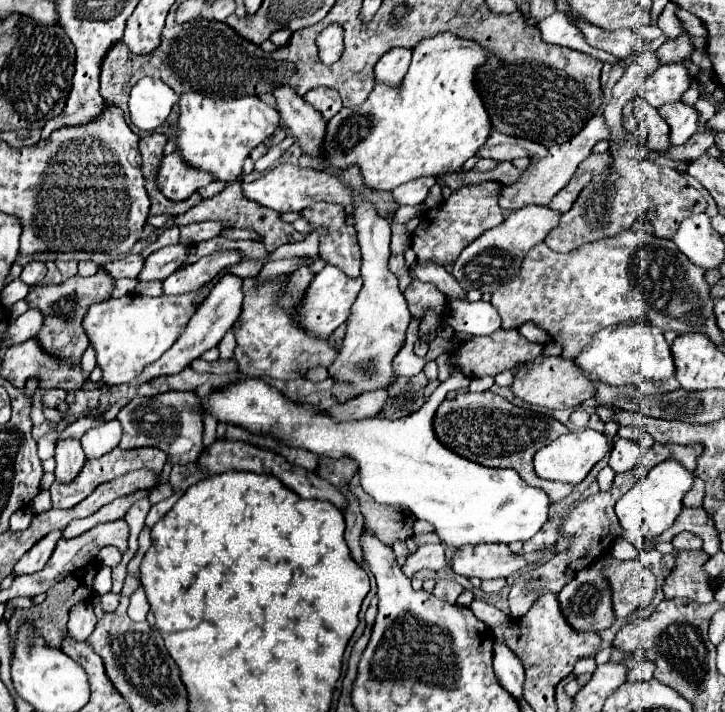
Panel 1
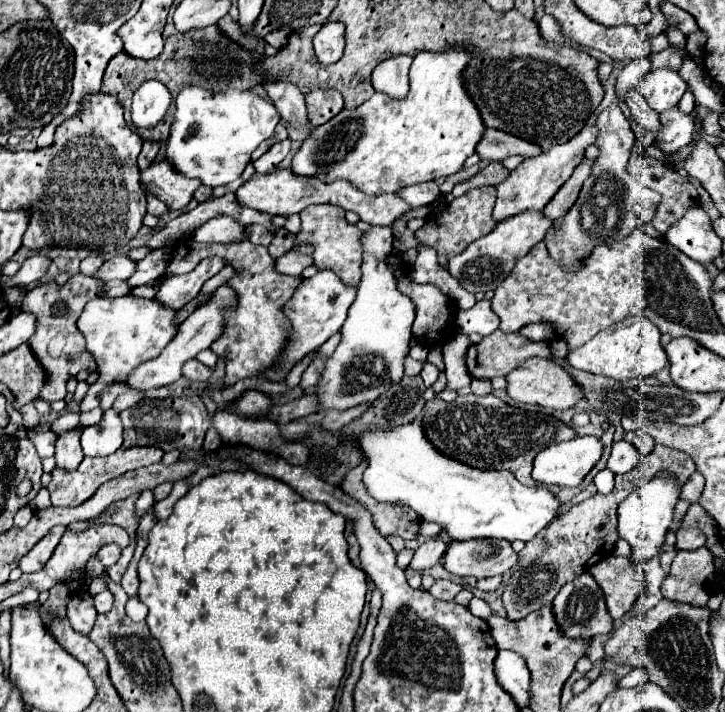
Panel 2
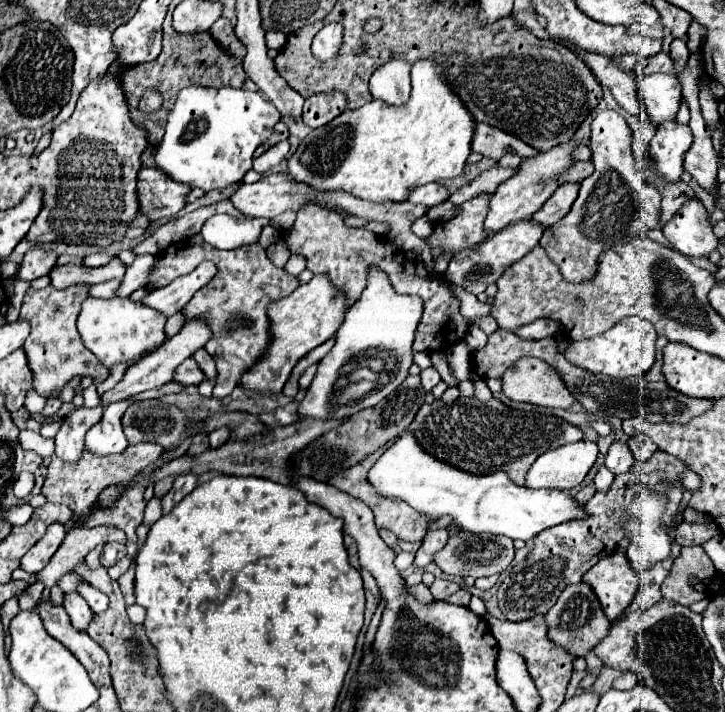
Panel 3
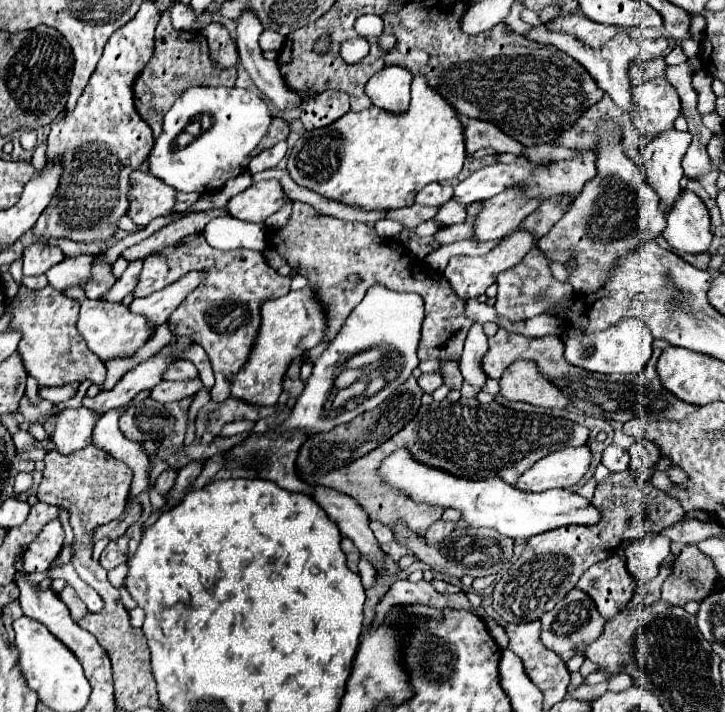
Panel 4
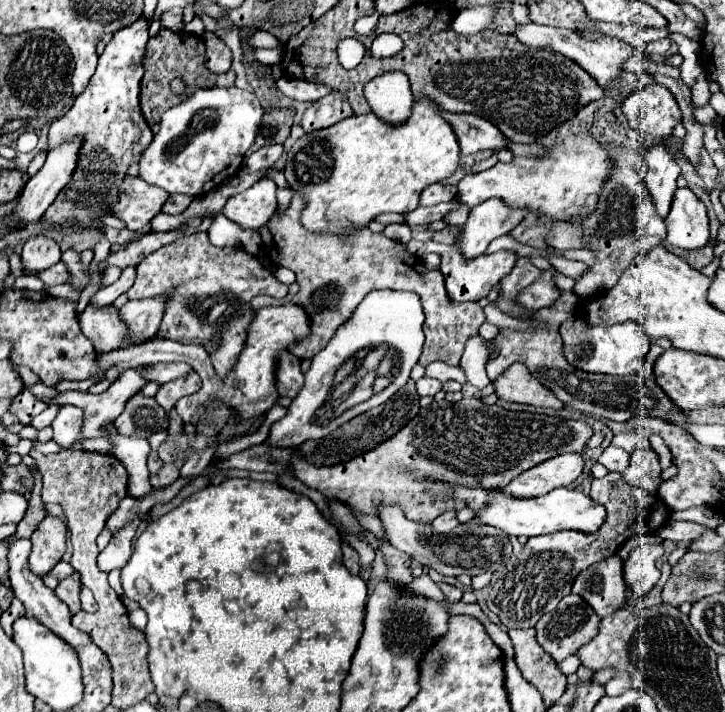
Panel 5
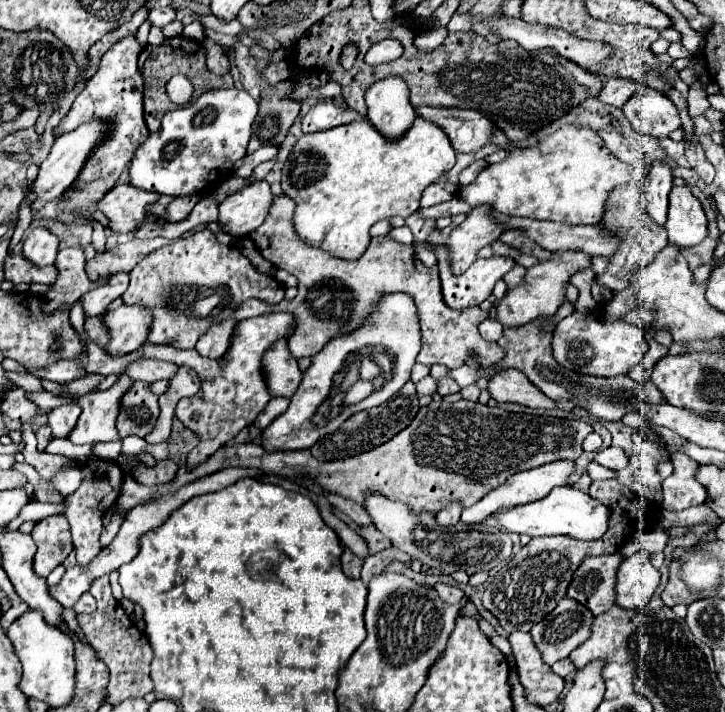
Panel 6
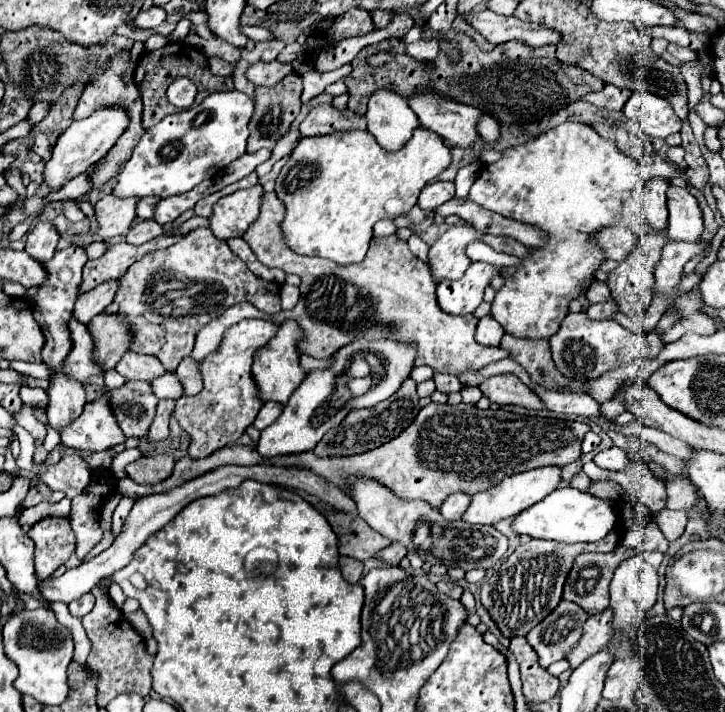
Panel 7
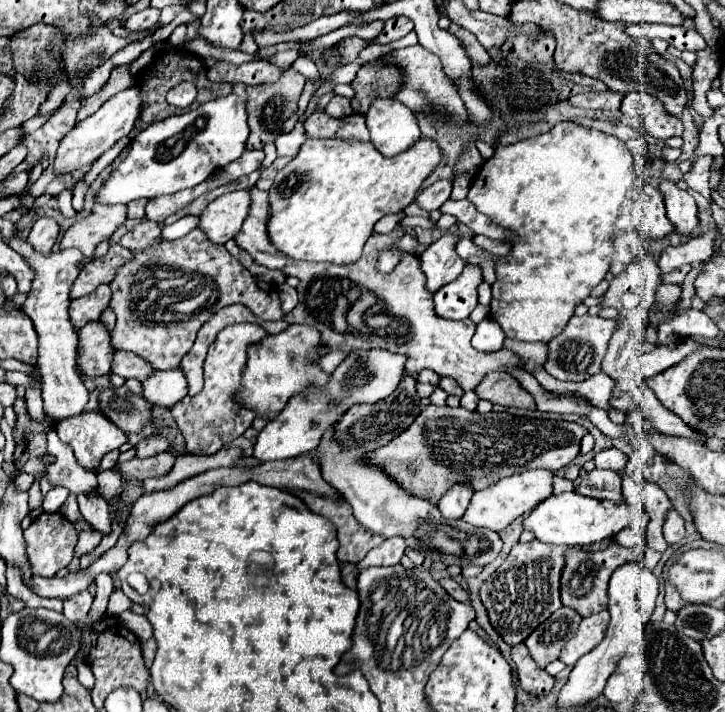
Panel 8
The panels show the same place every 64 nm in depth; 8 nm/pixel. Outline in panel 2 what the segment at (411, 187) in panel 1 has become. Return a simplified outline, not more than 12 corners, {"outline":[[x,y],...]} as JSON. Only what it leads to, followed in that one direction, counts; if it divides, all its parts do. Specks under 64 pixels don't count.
{"outline":[[436,182],[414,184],[400,194],[410,206],[428,206],[440,196]]}

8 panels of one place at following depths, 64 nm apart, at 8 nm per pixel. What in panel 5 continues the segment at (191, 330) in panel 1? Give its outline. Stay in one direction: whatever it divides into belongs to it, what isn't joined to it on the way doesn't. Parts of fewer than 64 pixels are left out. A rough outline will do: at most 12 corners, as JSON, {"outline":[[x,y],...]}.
{"outline":[[126,370],[102,394],[64,392],[46,404],[84,410],[80,440],[106,436],[146,380]]}

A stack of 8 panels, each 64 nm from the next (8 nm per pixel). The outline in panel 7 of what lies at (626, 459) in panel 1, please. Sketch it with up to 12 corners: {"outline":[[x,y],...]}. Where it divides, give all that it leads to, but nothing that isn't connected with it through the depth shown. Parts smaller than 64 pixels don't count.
{"outline":[[608,448],[594,456],[604,470],[624,470],[628,456],[622,448]]}

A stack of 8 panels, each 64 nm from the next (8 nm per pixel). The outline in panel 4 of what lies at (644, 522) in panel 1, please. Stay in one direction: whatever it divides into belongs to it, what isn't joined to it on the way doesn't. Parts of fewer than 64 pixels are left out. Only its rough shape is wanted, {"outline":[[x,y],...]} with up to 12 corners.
{"outline":[[644,534],[626,550],[636,586],[658,576],[670,540]]}

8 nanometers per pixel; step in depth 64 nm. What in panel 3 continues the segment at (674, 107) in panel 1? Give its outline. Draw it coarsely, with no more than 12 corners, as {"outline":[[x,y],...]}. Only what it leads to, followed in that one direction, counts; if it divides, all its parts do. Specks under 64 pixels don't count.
{"outline":[[676,120],[656,130],[646,156],[664,180],[678,182],[692,144]]}

